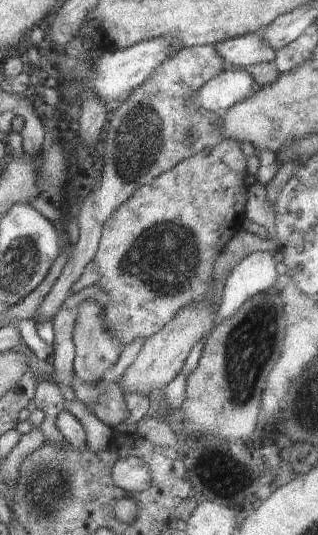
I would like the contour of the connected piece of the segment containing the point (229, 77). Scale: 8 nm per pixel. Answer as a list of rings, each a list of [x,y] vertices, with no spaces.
[[[227,68],[217,76],[210,78],[205,84],[201,84],[199,90],[193,92],[191,102],[195,108],[201,107],[205,112],[224,112],[237,102],[241,102],[241,100],[256,93],[253,82],[253,78],[245,70],[229,70]]]

